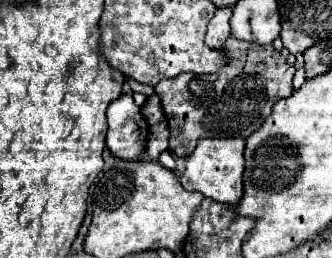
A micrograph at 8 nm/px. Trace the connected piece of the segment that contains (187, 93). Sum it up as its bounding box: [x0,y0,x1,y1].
[155,36,295,156]

